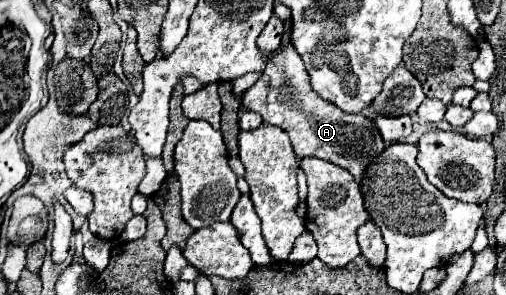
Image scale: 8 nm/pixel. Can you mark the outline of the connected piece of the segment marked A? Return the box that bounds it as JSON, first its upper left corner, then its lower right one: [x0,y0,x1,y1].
[242,34,384,180]

